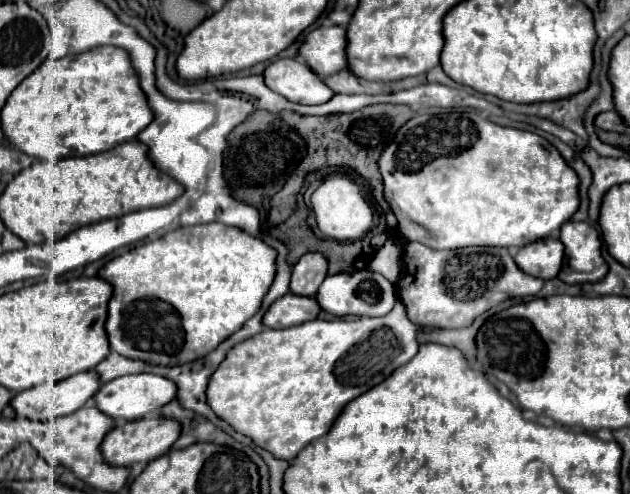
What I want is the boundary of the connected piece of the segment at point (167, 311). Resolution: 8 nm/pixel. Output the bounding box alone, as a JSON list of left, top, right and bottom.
[97,222,275,366]

